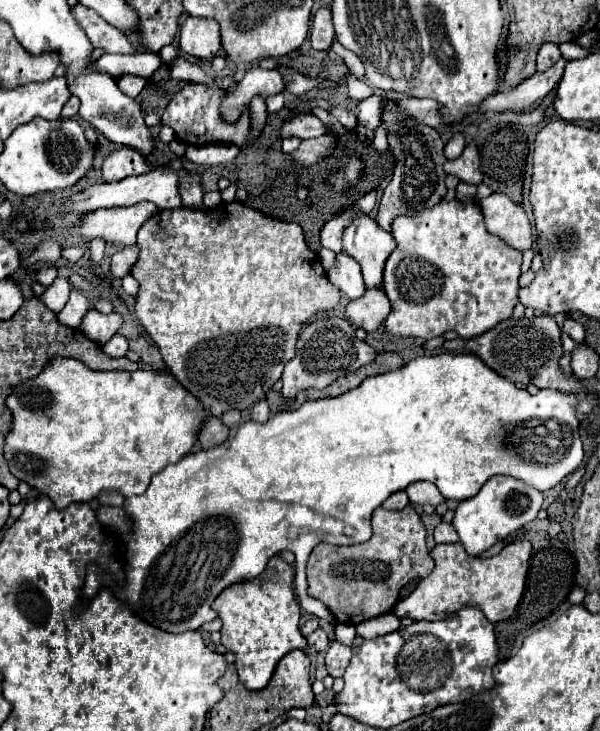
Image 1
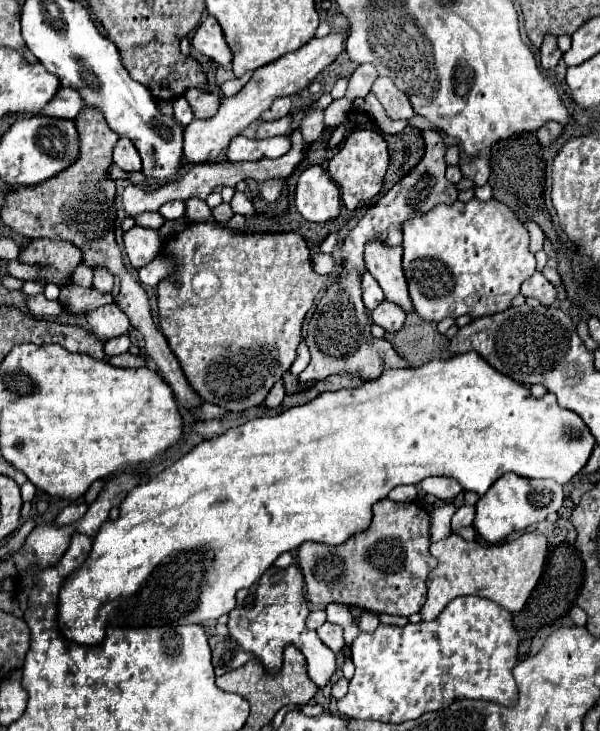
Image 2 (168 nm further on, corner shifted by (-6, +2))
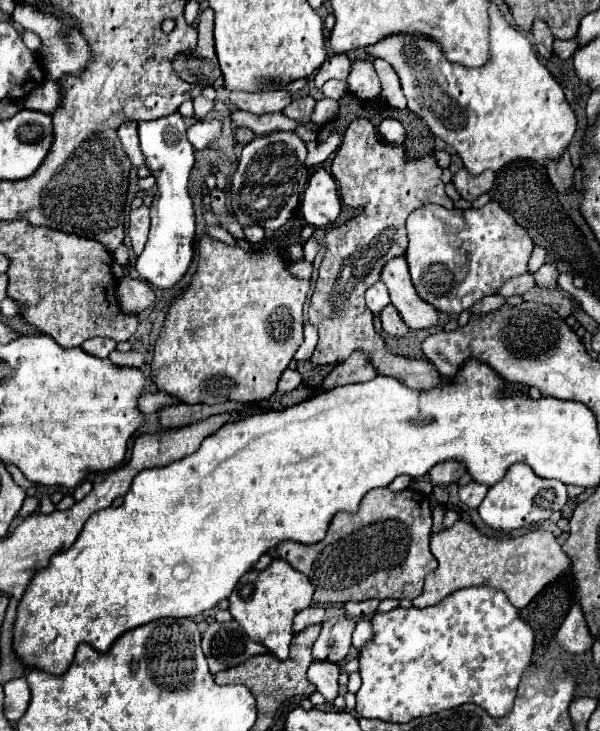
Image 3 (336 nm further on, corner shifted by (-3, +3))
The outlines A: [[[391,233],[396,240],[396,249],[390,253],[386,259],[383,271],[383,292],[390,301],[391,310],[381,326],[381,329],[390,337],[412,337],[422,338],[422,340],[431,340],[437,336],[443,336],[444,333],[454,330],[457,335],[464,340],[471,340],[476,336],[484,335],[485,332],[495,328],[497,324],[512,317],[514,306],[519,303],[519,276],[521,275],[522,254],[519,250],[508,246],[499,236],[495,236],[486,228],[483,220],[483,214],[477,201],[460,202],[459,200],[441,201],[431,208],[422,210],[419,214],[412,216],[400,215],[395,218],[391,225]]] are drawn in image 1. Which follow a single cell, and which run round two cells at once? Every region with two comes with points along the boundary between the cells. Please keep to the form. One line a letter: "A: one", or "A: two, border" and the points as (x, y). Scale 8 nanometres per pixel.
A: one

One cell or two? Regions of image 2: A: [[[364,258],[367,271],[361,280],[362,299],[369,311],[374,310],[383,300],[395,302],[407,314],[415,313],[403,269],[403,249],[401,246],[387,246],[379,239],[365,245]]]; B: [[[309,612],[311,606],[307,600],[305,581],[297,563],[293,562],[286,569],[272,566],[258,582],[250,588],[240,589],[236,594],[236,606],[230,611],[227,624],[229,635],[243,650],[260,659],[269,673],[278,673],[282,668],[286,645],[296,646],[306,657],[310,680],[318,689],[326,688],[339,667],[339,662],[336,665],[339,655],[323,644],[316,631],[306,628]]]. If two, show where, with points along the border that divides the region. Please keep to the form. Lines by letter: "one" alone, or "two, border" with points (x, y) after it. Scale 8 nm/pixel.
A: two, border (366, 271), (375, 279), (385, 299)
B: one

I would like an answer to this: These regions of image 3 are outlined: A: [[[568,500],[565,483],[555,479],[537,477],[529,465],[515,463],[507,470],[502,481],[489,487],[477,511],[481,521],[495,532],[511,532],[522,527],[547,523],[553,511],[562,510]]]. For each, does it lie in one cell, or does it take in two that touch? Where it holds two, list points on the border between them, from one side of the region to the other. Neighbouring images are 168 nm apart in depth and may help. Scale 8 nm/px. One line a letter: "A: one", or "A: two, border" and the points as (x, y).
A: one

